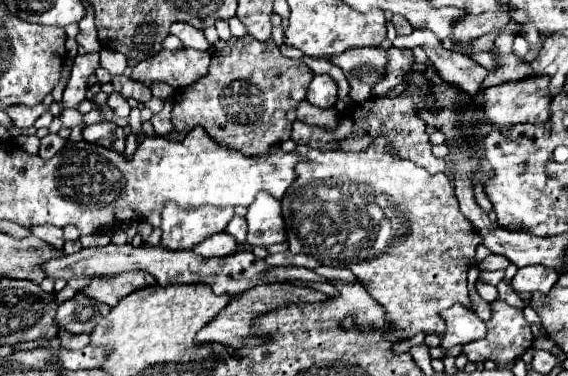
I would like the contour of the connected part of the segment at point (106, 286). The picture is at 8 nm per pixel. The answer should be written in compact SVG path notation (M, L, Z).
M128 271L128 273L120 273L120 275L112 275L112 277L94 277L92 285L86 287L82 293L88 295L90 299L102 301L110 307L118 305L118 301L130 293L134 293L136 289L148 287L148 285L156 285L154 277L150 277L150 273L144 271Z

